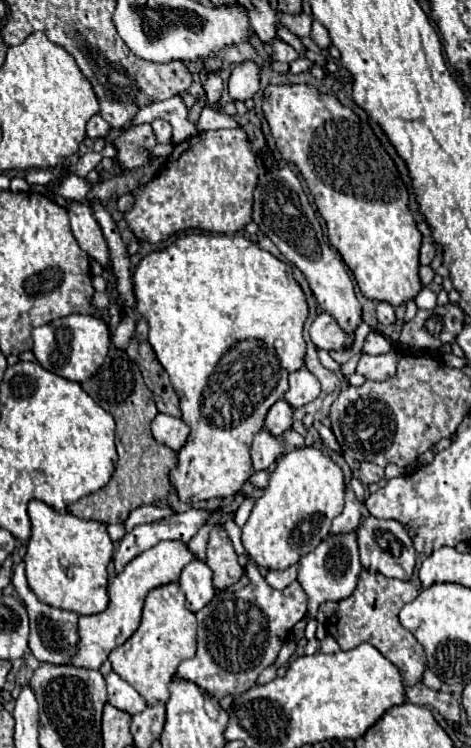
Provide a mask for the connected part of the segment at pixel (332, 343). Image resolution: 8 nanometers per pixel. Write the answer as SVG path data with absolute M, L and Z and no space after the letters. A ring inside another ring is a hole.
M321 312L313 320L309 334L311 334L313 344L327 352L339 352L341 348L349 348L349 344L351 344L349 336L343 330L339 330L339 324L327 312Z

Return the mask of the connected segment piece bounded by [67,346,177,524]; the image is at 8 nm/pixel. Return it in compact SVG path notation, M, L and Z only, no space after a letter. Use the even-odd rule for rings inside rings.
M111 346L109 356L105 358L103 366L97 370L93 378L81 384L81 388L103 408L115 418L115 436L119 438L117 444L118 461L113 478L105 488L99 492L93 492L79 502L71 504L67 508L69 514L83 518L83 512L87 508L93 510L91 520L105 522L105 524L119 524L125 522L129 512L143 506L143 504L155 504L163 498L167 498L171 490L169 482L169 470L177 466L177 452L171 448L159 444L153 440L149 424L157 416L157 406L153 400L151 390L147 390L141 372L137 364L123 352ZM125 448L125 450L123 450Z

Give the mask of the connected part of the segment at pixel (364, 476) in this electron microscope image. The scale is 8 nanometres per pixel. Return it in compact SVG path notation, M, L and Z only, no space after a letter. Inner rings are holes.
M361 462L359 468L359 480L363 484L371 484L371 482L379 482L383 478L383 468L373 464L373 462Z

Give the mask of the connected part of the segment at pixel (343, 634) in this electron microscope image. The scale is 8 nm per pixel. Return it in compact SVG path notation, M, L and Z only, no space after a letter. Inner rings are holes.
M363 570L359 576L357 590L347 600L341 600L335 618L331 616L327 620L327 632L337 640L341 650L351 650L363 642L373 644L393 666L399 668L403 686L411 688L423 678L425 650L417 642L417 638L399 624L397 614L405 604L415 600L417 594L419 592L411 582L403 582L397 578L383 578L381 574ZM335 626L337 626L337 634L335 634Z

